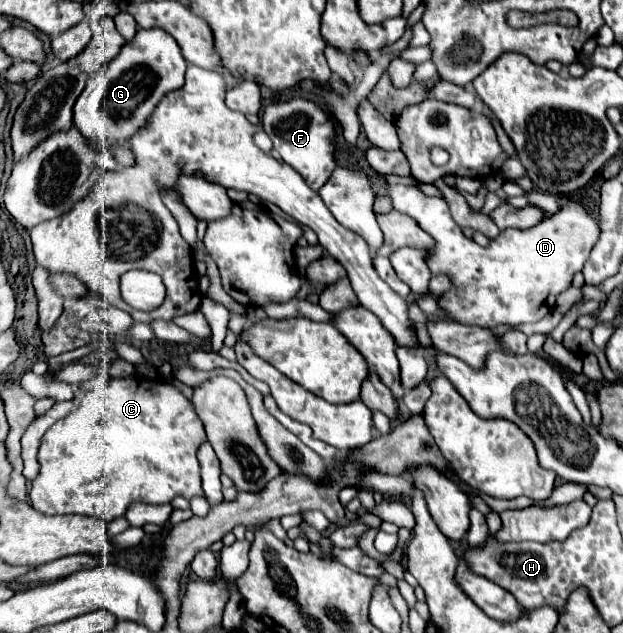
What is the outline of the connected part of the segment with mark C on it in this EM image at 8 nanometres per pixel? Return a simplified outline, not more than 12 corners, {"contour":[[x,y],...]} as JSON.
{"contour":[[169,379],[79,383],[31,505],[111,523],[201,493],[205,439]]}

